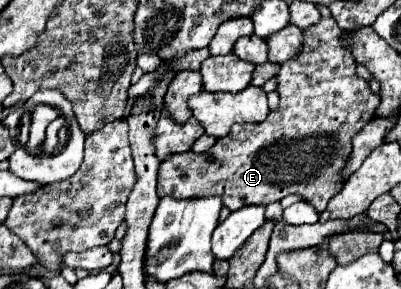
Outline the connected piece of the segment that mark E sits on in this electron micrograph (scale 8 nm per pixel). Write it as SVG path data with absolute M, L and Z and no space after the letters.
M322 18L318 24L308 26L304 32L302 50L296 58L286 60L276 74L280 104L260 124L234 124L230 134L220 138L210 152L176 154L160 164L158 196L190 198L190 196L218 196L226 208L240 210L242 206L280 202L288 194L298 194L302 200L312 204L316 212L324 212L332 196L336 196L346 178L342 176L346 162L352 152L352 138L376 116L380 96L370 90L370 84L356 76L356 62L344 48L336 20Z

